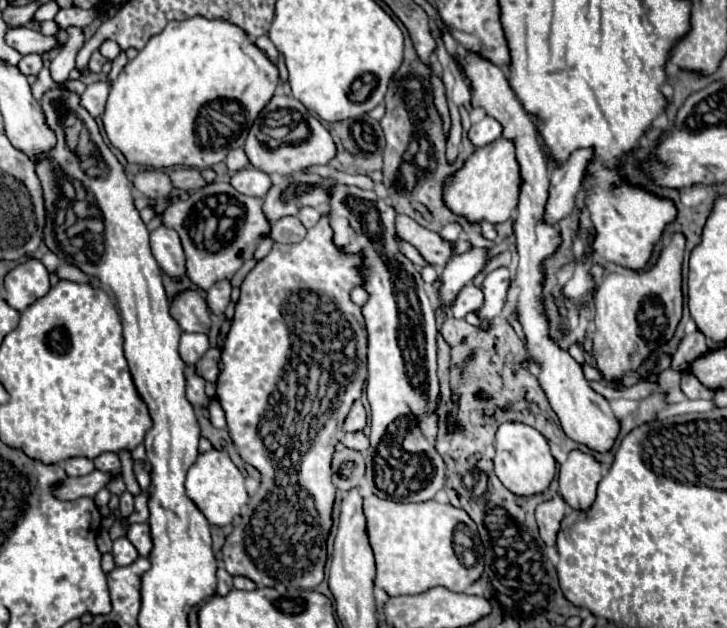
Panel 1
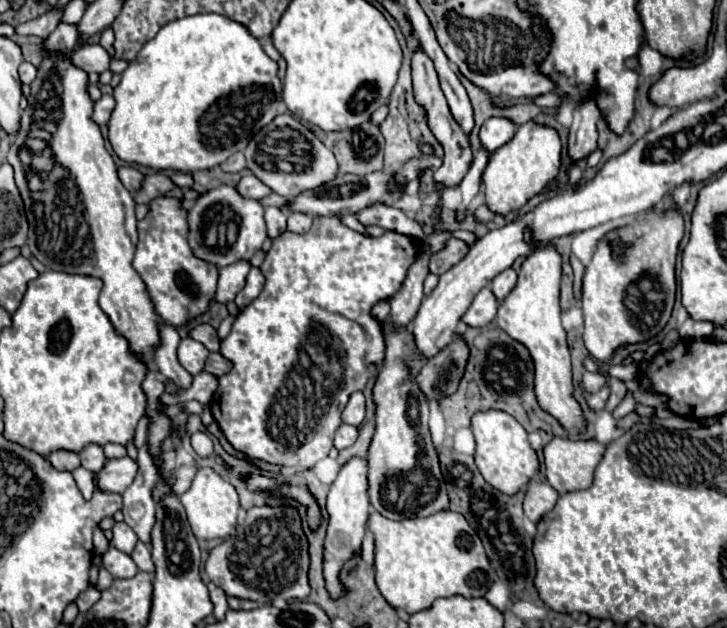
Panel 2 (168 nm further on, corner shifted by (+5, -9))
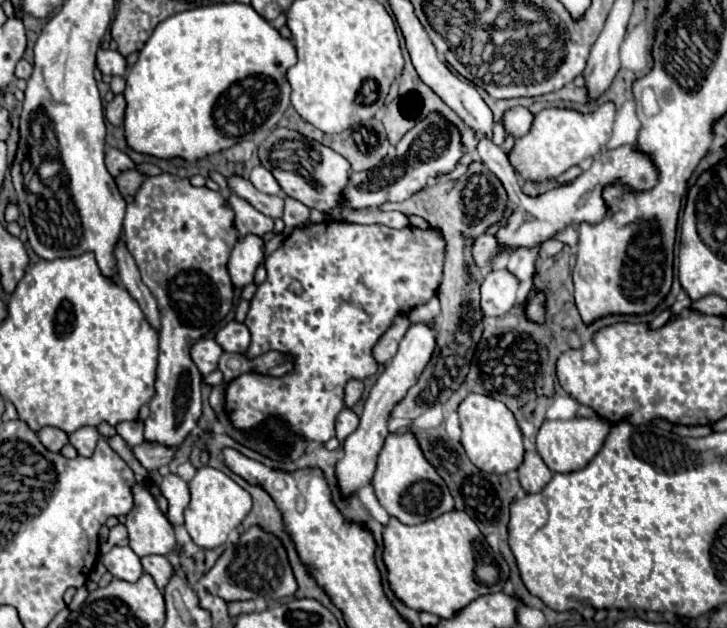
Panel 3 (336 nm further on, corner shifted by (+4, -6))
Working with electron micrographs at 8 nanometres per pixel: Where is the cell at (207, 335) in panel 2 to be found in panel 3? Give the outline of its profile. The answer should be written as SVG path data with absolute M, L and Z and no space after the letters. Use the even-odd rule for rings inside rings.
M230 322L216 334L216 342L226 352L244 352L250 346L250 330L242 322Z

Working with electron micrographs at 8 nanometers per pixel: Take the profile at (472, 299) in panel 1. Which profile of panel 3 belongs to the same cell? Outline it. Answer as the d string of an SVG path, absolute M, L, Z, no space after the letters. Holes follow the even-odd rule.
M492 270L482 284L482 312L486 316L502 316L516 304L518 278L506 270Z

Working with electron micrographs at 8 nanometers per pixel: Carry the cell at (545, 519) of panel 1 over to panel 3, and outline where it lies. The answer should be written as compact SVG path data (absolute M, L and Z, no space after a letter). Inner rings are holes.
M526 451L523 463L518 466L518 480L526 492L540 492L548 484L548 470L539 454Z

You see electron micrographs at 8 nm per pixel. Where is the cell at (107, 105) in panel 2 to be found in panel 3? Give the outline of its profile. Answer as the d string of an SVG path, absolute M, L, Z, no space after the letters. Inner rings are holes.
M122 94L120 96L114 96L114 100L106 104L106 118L114 126L122 126L124 112L126 112L126 100L124 100Z

